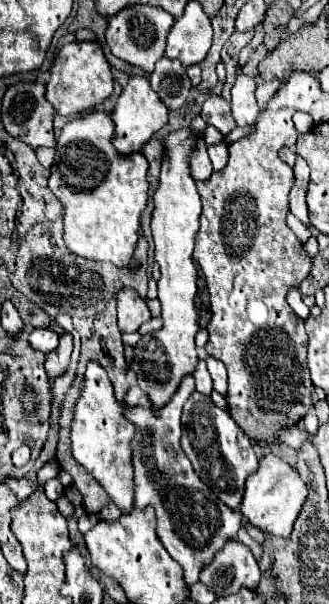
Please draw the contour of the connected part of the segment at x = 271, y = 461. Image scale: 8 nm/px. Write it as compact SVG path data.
M266 455L262 457L258 471L252 473L246 481L242 515L248 519L250 525L258 527L264 533L270 533L276 537L290 537L294 521L298 519L302 505L306 503L306 495L308 495L308 487L298 475L298 471L288 463L284 463L282 459L274 455Z

